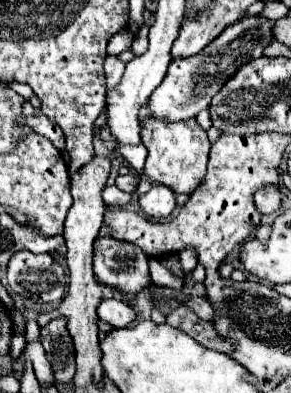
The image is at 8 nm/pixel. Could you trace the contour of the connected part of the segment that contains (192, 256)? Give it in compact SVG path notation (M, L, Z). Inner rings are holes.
M183 249L183 253L179 253L181 259L181 267L185 273L191 273L197 265L197 251L195 249Z

